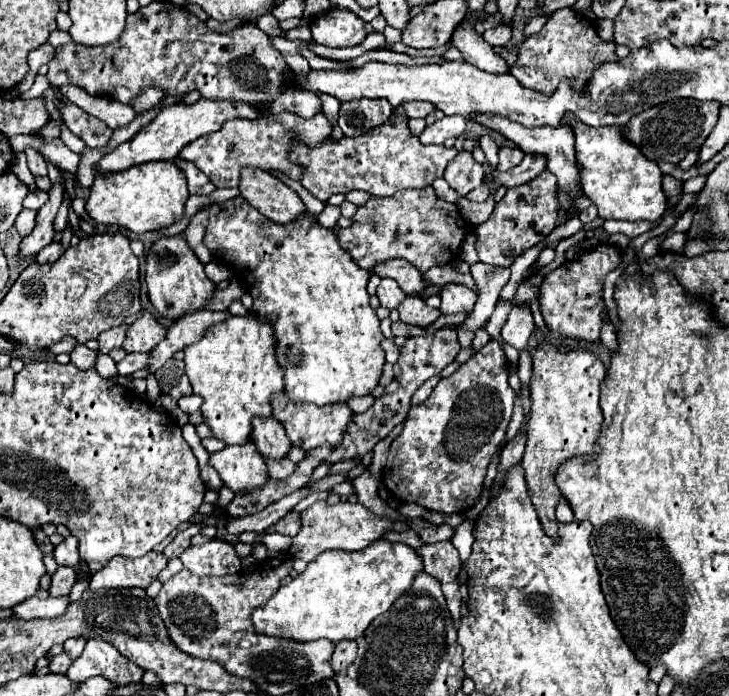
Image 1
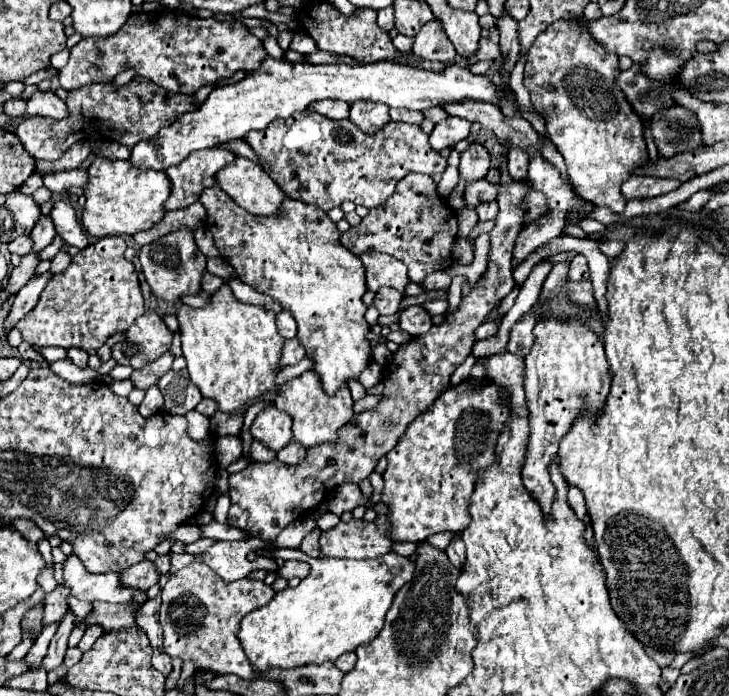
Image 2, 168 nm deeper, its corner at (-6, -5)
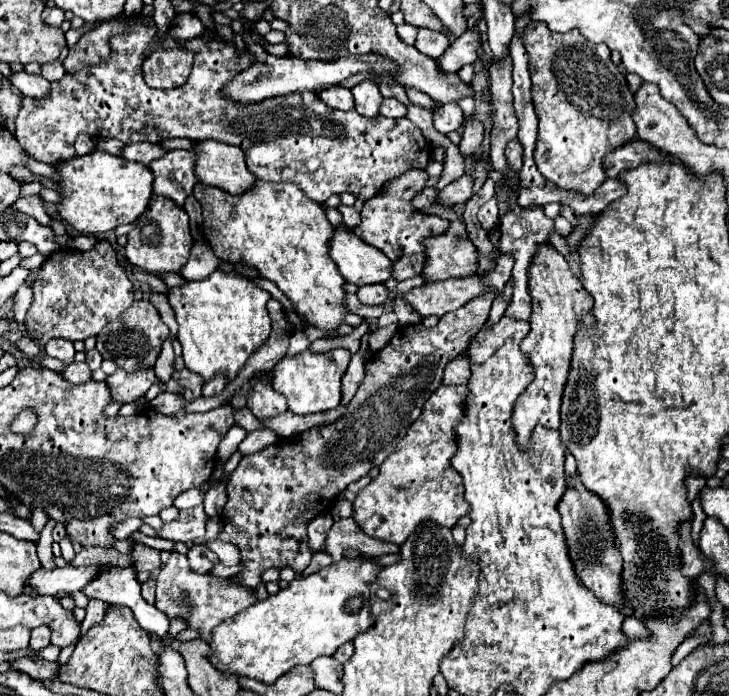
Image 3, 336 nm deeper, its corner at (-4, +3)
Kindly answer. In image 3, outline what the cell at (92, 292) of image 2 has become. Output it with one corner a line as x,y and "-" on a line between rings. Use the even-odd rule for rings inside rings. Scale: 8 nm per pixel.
106,240
90,252
80,252
76,248
60,248
52,252
42,264
32,284
32,292
34,298
24,324
32,332
28,336
40,344
46,344
52,338
76,342
96,336
134,302
132,282
118,264
116,250

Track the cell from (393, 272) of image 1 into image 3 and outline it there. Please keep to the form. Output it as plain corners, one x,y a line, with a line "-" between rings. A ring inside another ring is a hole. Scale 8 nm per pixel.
344,226
334,228
334,234
330,238
330,258
336,262
340,276
344,276
346,282
352,282
356,286
382,284
392,276
392,262
378,248
364,244
352,230

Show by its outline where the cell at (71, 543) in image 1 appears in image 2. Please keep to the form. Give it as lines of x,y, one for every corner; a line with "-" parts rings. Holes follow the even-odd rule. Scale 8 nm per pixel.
70,554
64,562
64,584
72,590
72,596
84,602
112,602
112,604
126,604
130,600
138,600
142,604
146,600
146,594
134,592
132,588
124,588
118,582
116,572
106,572
106,578
102,574
90,574
82,566
82,560
76,554

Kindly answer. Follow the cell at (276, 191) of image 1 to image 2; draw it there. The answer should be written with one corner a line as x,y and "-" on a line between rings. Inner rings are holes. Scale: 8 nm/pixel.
238,156
234,164
218,172
218,186
244,210
256,216
278,214
286,194
270,176
252,160

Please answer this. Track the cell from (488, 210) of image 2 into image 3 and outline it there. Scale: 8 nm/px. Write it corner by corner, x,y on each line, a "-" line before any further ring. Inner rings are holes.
494,198
488,200
488,202
480,208
478,220
480,220
480,224
482,224
482,228
484,228
486,232
498,228
498,226
494,226
494,224
498,224
498,204
496,204

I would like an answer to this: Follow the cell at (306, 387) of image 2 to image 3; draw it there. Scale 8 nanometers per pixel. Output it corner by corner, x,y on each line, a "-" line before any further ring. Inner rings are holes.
304,350
296,356
284,356
272,368
272,386
276,392
288,398
288,410
294,414
312,414
312,412
326,412
330,408
338,408
340,404
340,386
342,376
348,368
350,352
348,350
330,350
330,352
312,352

